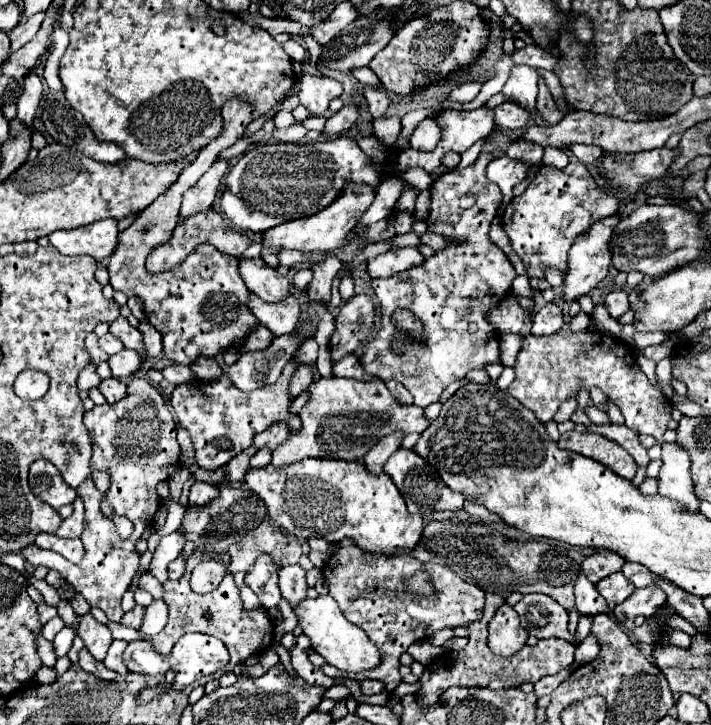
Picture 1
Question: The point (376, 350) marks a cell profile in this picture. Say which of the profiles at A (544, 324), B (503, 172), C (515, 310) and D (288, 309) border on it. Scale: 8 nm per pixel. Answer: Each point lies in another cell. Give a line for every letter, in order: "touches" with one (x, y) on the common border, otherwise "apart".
A: apart
B: touches (494, 182)
C: touches (489, 320)
D: apart

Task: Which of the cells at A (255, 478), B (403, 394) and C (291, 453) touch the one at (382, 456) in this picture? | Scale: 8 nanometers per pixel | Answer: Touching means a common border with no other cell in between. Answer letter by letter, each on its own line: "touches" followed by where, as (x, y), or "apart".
A: touches (368, 470)
B: apart
C: touches (381, 439)

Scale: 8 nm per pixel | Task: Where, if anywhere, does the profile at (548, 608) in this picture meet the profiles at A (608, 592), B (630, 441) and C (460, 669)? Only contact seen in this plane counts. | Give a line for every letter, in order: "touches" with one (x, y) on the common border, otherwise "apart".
A: apart
B: apart
C: touches (570, 643)

